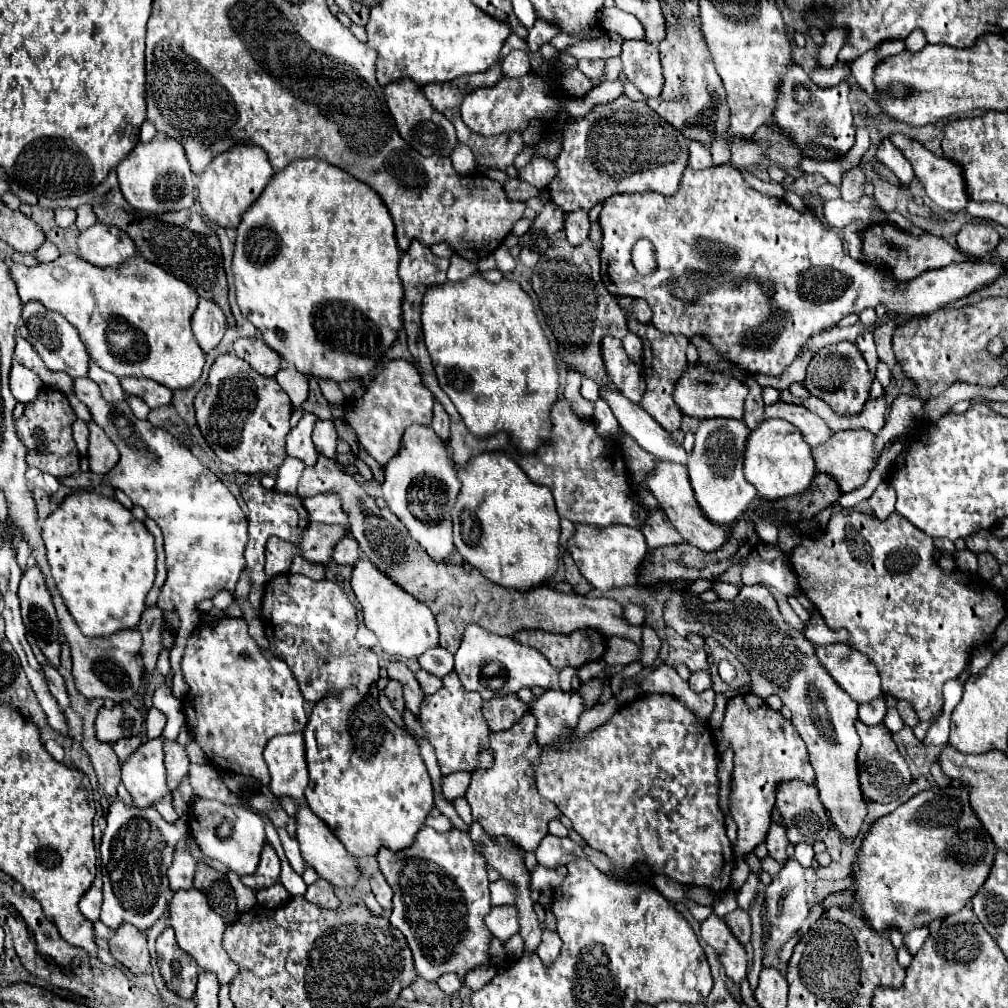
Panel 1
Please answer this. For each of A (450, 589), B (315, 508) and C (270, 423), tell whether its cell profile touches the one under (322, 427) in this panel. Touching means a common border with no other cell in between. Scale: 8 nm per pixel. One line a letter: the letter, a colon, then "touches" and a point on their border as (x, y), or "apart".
A: touches (326, 456)
B: apart
C: apart

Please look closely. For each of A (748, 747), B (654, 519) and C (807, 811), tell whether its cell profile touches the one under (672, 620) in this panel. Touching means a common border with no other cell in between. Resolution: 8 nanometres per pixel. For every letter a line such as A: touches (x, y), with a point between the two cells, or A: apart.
A: touches (807, 749)
B: apart
C: touches (823, 804)

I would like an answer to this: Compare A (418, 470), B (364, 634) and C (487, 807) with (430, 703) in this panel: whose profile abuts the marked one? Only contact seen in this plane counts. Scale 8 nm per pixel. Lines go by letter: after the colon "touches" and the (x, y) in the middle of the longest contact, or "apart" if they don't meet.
A: apart
B: apart
C: touches (492, 756)

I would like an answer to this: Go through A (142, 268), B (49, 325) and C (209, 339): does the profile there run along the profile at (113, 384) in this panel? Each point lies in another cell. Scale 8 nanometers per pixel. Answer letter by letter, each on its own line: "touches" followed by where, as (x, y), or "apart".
A: touches (103, 368)
B: touches (88, 367)
C: apart

